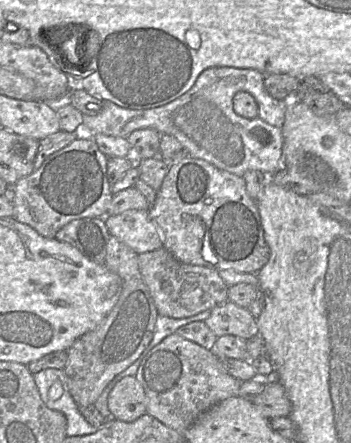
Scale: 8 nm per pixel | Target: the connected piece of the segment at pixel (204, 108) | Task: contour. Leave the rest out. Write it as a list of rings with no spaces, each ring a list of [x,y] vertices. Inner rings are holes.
[[[212,67],[204,70],[195,84],[185,94],[176,100],[151,109],[132,110],[105,102],[103,109],[96,116],[83,114],[83,128],[78,138],[92,138],[100,133],[108,136],[127,138],[132,132],[140,129],[153,129],[161,135],[175,137],[189,152],[189,156],[209,162],[218,169],[242,177],[249,170],[257,170],[272,175],[283,168],[281,127],[285,120],[287,102],[280,101],[268,94],[264,86],[265,74],[246,68]],[[243,91],[251,94],[258,104],[258,116],[247,119],[237,115],[233,109],[233,98],[236,93]]]

